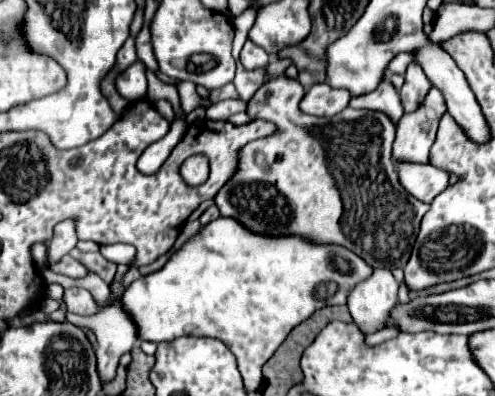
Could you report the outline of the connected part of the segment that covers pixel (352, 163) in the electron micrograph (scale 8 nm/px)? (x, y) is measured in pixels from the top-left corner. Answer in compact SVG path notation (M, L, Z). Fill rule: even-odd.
M279 76L267 80L247 102L247 114L251 120L261 118L273 122L277 130L269 138L253 140L241 148L237 174L233 174L215 196L221 216L231 216L255 232L301 234L313 242L341 244L361 256L371 268L405 268L417 238L419 222L429 206L401 190L391 158L391 146L395 140L393 122L385 114L353 110L349 106L333 118L309 116L299 108L303 94L305 90L299 80ZM339 188L347 188L347 204L341 198Z

